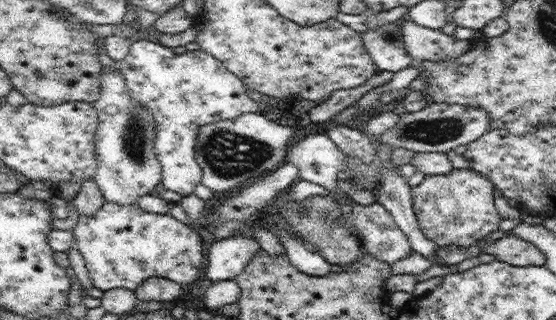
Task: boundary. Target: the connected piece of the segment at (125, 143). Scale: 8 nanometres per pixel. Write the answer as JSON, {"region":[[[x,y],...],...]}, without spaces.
{"region":[[[105,67],[100,72],[99,96],[93,105],[98,115],[98,128],[94,136],[97,159],[94,181],[107,202],[120,205],[135,204],[139,197],[151,194],[162,177],[162,166],[155,150],[155,122],[151,111],[131,96],[123,73],[119,69]]]}

